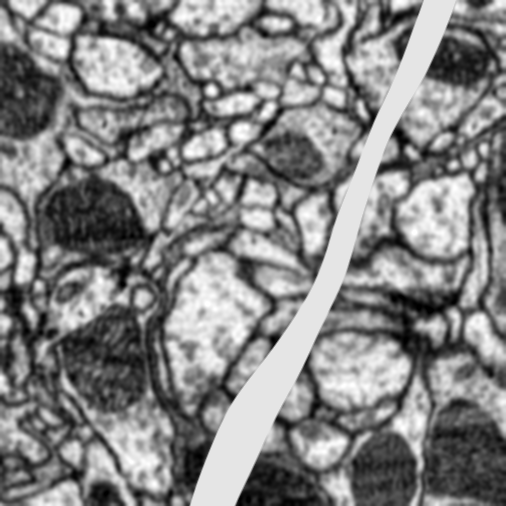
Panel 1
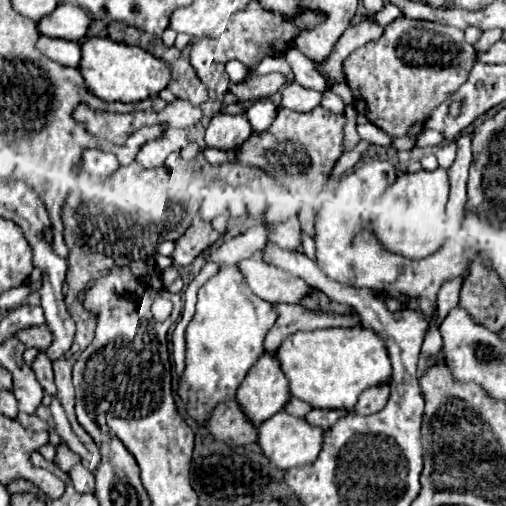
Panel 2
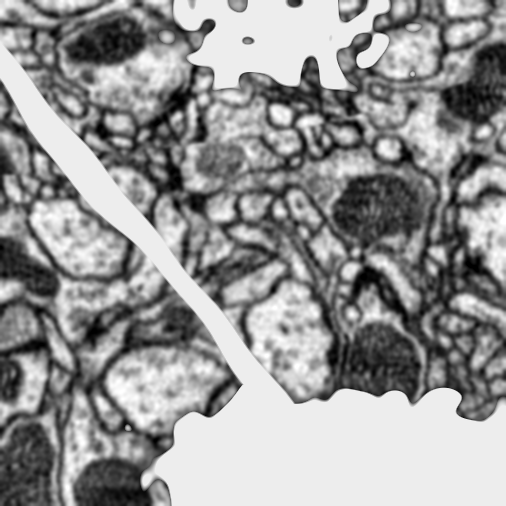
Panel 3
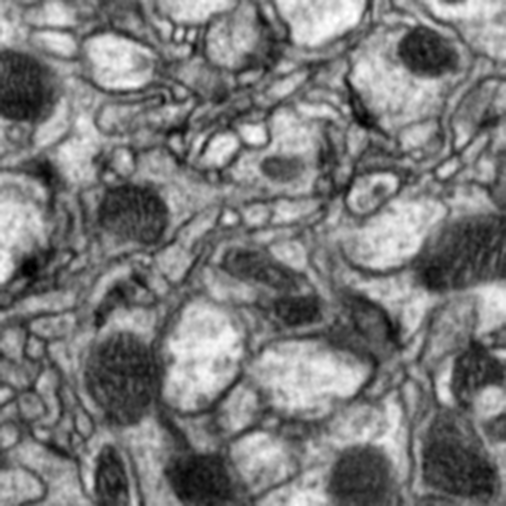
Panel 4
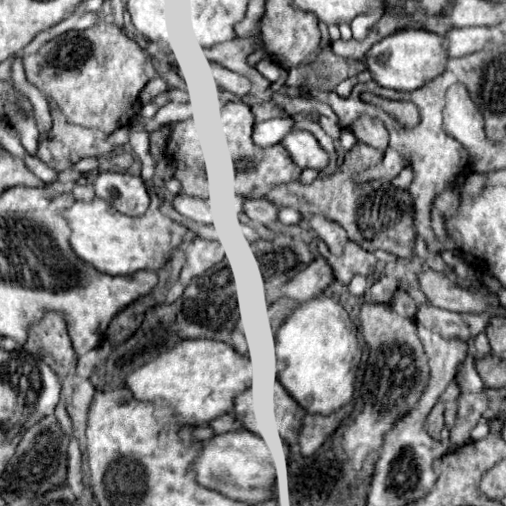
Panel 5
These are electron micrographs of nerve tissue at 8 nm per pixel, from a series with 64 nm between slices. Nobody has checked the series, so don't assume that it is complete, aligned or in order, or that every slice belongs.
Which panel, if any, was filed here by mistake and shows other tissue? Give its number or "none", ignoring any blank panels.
none

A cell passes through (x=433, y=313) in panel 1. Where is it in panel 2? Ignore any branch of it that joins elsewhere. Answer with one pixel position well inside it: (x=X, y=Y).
(x=354, y=485)

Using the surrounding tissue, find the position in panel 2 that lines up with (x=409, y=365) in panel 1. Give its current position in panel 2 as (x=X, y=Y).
(x=394, y=360)

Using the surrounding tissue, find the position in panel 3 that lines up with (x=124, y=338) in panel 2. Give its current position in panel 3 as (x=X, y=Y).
(x=377, y=322)

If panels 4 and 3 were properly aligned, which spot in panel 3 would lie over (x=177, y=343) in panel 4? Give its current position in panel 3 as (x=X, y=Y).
(x=323, y=338)

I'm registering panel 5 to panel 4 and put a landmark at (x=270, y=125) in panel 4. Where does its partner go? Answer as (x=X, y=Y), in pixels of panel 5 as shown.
(x=250, y=122)

